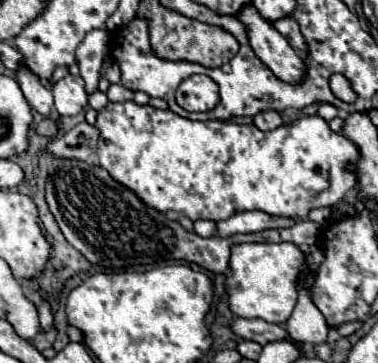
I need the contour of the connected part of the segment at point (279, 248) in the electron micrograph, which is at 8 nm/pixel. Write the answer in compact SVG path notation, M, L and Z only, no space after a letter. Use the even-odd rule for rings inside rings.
M279 242L279 244L237 244L231 248L231 278L227 278L229 286L229 304L231 312L241 318L261 318L265 322L273 324L285 324L297 304L297 286L301 280L301 274L307 270L305 252L301 252L293 242Z

